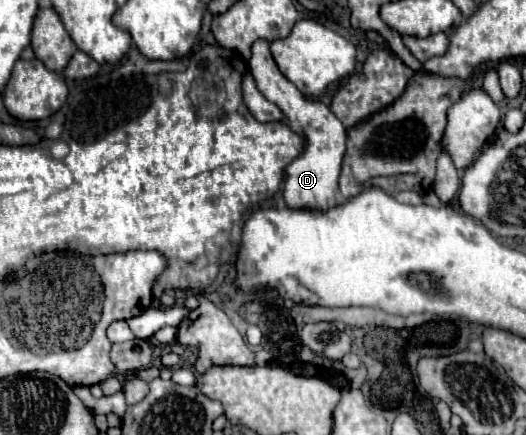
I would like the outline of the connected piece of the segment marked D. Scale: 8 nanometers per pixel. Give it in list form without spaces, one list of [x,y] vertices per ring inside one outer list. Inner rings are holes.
[[[258,39],[252,45],[250,73],[252,73],[258,89],[262,91],[262,95],[280,107],[290,129],[294,133],[298,133],[306,143],[302,155],[296,157],[284,169],[284,201],[288,207],[296,207],[296,209],[302,209],[302,207],[322,209],[322,211],[330,209],[336,205],[338,175],[340,175],[342,157],[346,151],[346,129],[324,103],[306,101],[302,97],[302,93],[296,89],[296,85],[280,73],[268,47],[270,47],[270,43],[266,39]]]

